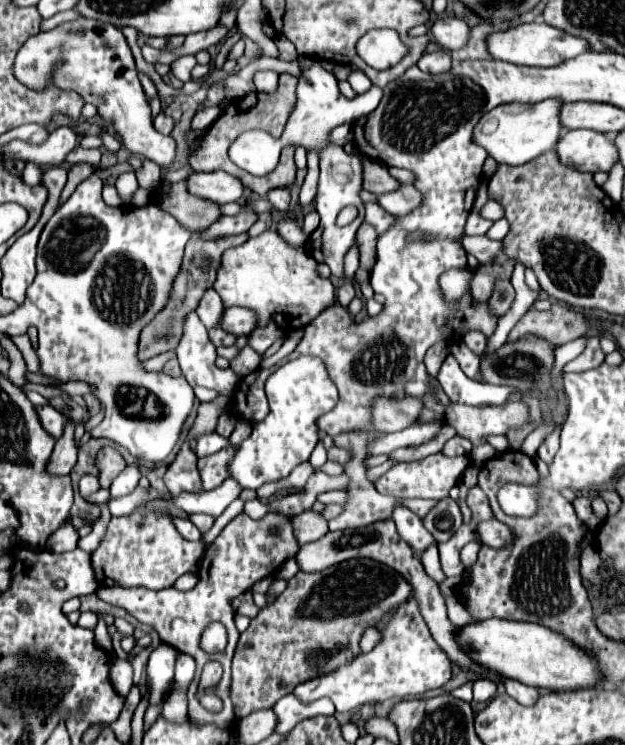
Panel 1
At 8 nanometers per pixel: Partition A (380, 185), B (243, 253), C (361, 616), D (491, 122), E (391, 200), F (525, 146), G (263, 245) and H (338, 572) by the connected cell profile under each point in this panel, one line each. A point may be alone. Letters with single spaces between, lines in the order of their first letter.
A
B G
C H
D F
E

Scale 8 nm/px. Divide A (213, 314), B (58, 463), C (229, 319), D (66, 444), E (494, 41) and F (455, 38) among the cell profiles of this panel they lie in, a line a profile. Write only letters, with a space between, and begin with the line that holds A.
A
B D
C
E
F

